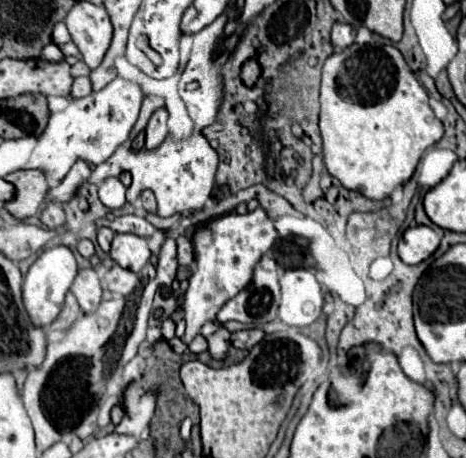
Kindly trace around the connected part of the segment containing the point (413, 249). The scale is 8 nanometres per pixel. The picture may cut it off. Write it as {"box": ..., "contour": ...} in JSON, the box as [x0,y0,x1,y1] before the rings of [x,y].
{"box":[399,225,439,265],"contour":[[[427,225],[409,227],[399,241],[399,257],[407,265],[417,265],[435,253],[439,247],[439,235]]]}

